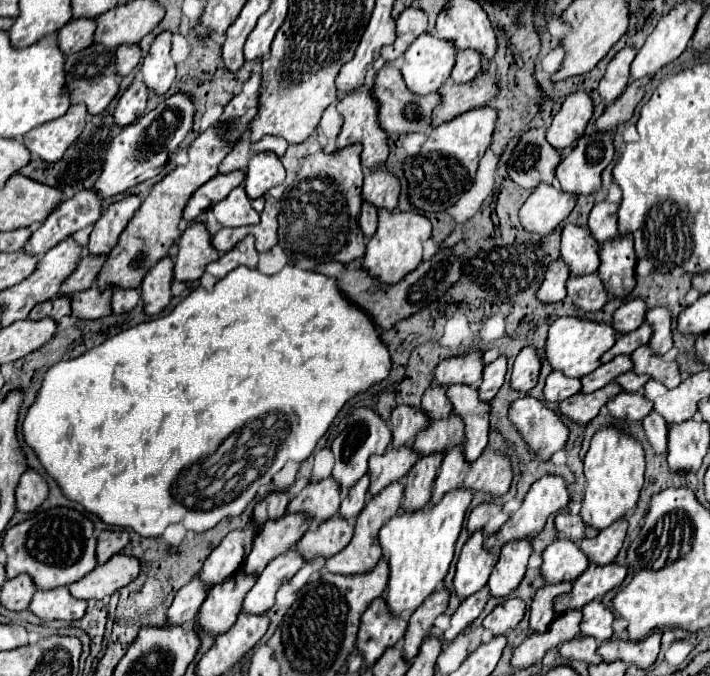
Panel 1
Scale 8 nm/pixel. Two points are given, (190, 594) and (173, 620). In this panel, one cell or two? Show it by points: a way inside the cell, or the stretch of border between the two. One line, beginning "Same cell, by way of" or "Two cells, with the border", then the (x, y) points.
Same cell, by way of (182, 606)

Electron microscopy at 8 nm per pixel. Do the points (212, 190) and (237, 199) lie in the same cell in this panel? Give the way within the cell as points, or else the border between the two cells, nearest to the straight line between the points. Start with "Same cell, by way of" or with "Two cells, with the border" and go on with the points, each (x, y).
Two cells, with the border (211, 209), (215, 203), (226, 198), (234, 188), (243, 185)

